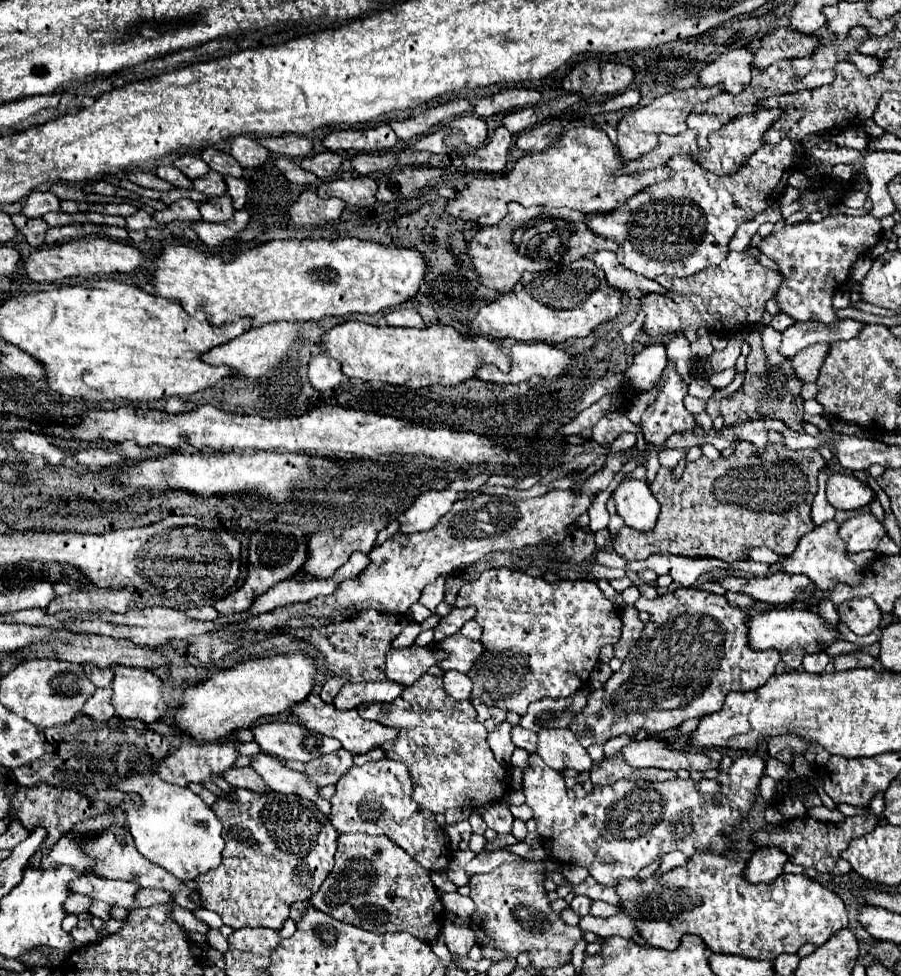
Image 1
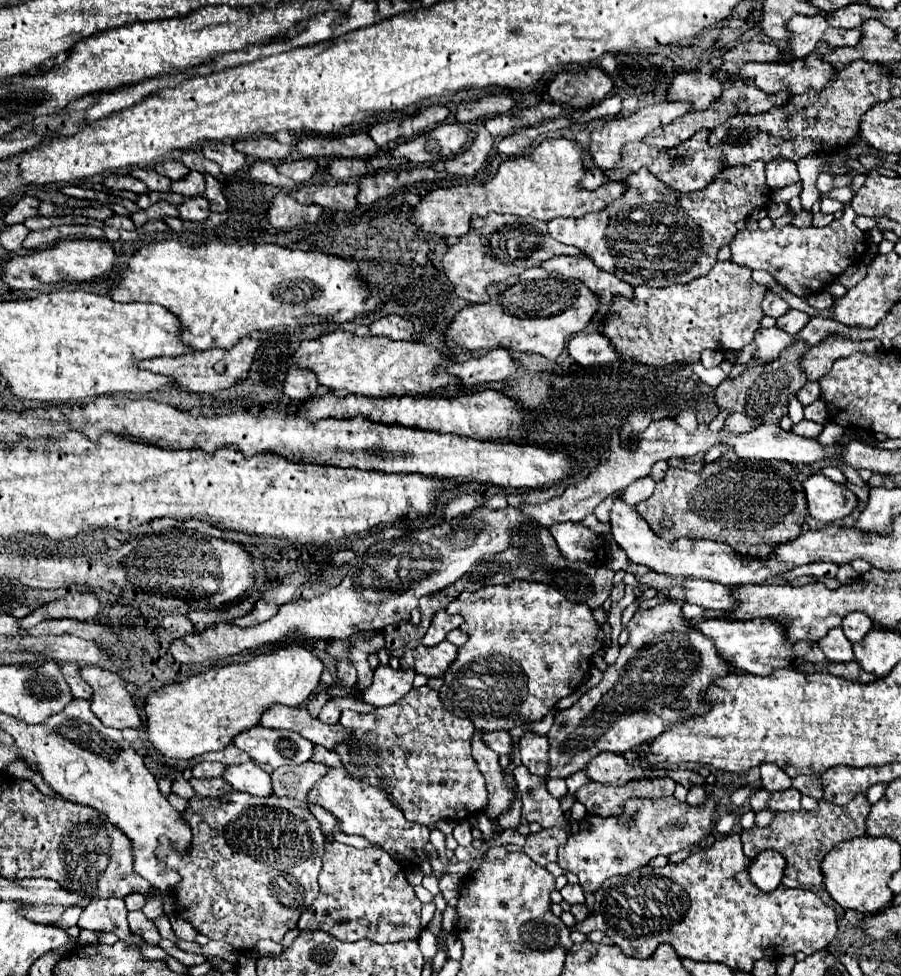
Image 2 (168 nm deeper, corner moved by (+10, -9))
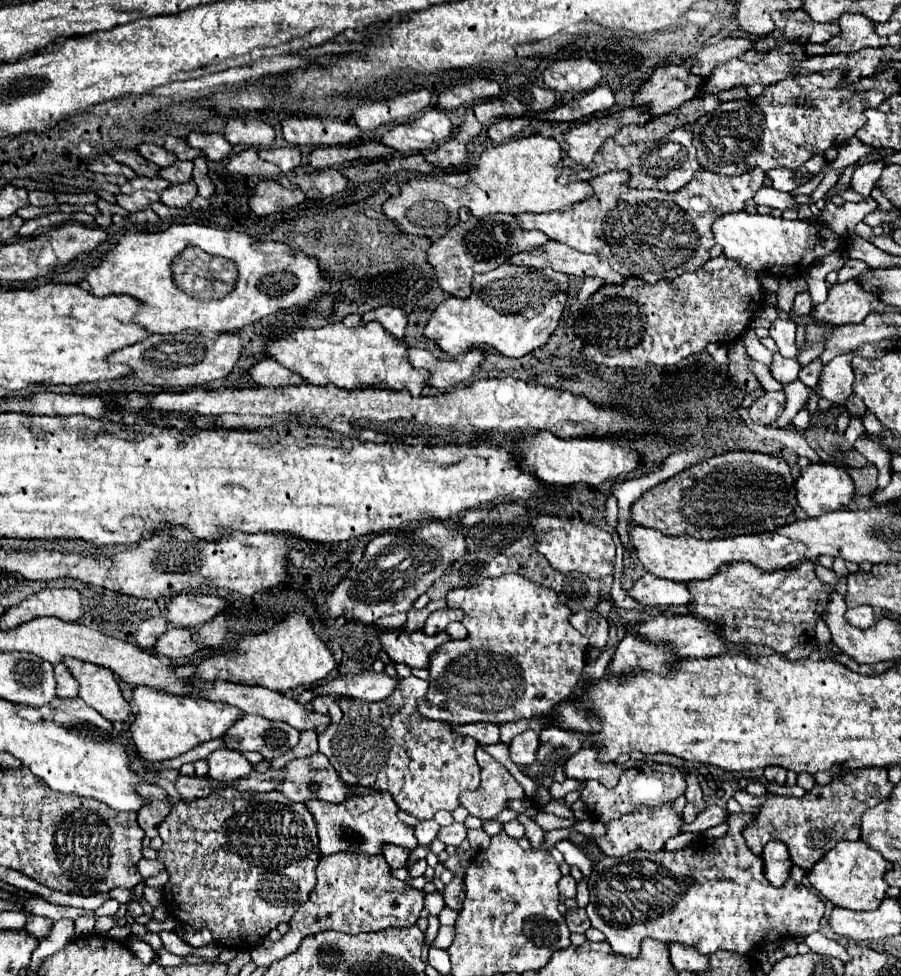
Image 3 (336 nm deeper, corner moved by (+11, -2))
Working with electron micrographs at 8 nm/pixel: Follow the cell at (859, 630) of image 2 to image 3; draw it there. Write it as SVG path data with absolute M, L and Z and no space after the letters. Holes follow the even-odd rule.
M860 605L860 607L854 607L854 609L848 609L846 611L846 621L854 627L860 627L860 629L866 629L874 623L874 609L870 605Z

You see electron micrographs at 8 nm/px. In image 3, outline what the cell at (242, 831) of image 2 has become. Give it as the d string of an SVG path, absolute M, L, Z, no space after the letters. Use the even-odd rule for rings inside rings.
M222 789L222 791L210 793L208 797L202 797L202 799L178 801L172 807L172 811L168 813L168 817L160 823L158 831L160 831L160 837L164 841L162 849L158 851L158 861L164 863L164 869L170 875L168 883L164 885L164 907L166 907L168 915L172 915L180 923L190 925L196 931L200 927L210 929L214 933L214 939L218 943L222 943L222 945L232 945L236 949L242 949L242 947L252 945L258 939L266 937L272 929L276 929L278 923L288 921L294 915L294 911L302 903L306 903L310 891L316 885L316 873L314 873L314 869L316 869L316 863L320 859L320 851L318 851L318 835L316 835L314 819L308 813L308 809L306 809L304 803L294 803L294 801L286 799L284 795L280 795L276 791L270 791L270 793L240 793L236 789Z

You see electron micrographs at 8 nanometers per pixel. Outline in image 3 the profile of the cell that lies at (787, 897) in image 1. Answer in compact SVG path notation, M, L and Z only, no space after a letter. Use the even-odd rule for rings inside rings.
M734 813L728 817L728 833L720 839L700 839L680 851L634 851L618 859L602 857L594 867L588 879L590 903L586 913L592 921L592 927L606 935L614 953L636 957L640 953L640 943L646 937L652 937L662 943L678 941L698 949L702 955L726 949L746 955L754 947L762 945L762 937L768 929L776 929L782 937L790 939L798 933L810 935L818 931L820 919L824 915L824 901L794 879L788 879L786 885L774 887L764 877L762 859L754 855L744 843L742 829L752 821L750 813Z

